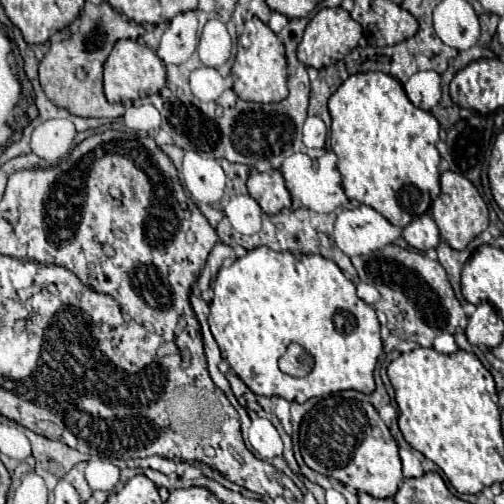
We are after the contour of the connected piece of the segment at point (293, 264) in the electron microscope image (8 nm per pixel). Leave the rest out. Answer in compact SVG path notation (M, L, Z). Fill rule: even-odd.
M258 246L254 250L250 250L244 258L236 258L232 266L228 268L222 268L216 276L216 284L214 284L214 298L212 298L212 304L210 304L210 316L208 316L208 324L210 324L210 330L220 346L220 352L222 352L222 358L230 364L230 368L236 372L236 376L258 396L280 396L280 398L286 398L288 402L306 402L310 398L316 398L316 396L326 396L326 394L334 394L334 392L342 392L342 390L358 390L362 394L372 394L374 392L374 368L376 368L376 362L378 362L378 356L382 354L382 340L380 340L380 324L378 324L378 318L376 318L376 312L370 304L362 302L358 296L356 296L356 288L354 284L342 274L342 270L326 260L324 256L320 254L314 254L310 256L310 264L306 260L296 260L292 258L290 254L286 252L276 252L276 250L270 250L268 246ZM288 344L300 344L302 348L306 348L312 356L314 356L314 368L308 376L304 378L294 378L294 376L288 376L284 374L280 368L278 368L278 358L286 352L286 346Z

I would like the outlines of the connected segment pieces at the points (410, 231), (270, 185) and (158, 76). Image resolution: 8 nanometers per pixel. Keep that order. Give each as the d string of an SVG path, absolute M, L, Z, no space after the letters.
M422 214L418 218L414 218L404 230L402 230L402 236L404 240L420 250L420 252L426 252L428 248L436 248L438 242L440 242L440 234L438 234L438 226L436 222L432 220L430 214Z
M280 170L252 174L248 178L248 192L270 216L290 208L290 192L284 186L284 176Z
M118 40L108 60L104 62L104 94L108 102L128 102L142 96L156 94L166 86L166 70L162 60L146 44L134 40Z

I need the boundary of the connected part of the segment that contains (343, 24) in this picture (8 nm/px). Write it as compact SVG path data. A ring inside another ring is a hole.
M340 6L338 8L322 8L306 26L304 38L298 46L298 60L304 66L312 66L316 70L332 66L338 60L342 60L344 56L348 56L356 48L360 38L362 38L362 26L358 22L354 22L344 8L340 8Z

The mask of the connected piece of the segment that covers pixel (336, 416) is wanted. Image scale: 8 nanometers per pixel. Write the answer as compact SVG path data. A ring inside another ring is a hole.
M338 394L320 400L302 418L300 450L312 470L332 476L356 492L366 492L374 498L392 498L404 478L402 464L390 430L374 412L370 402L344 400Z

